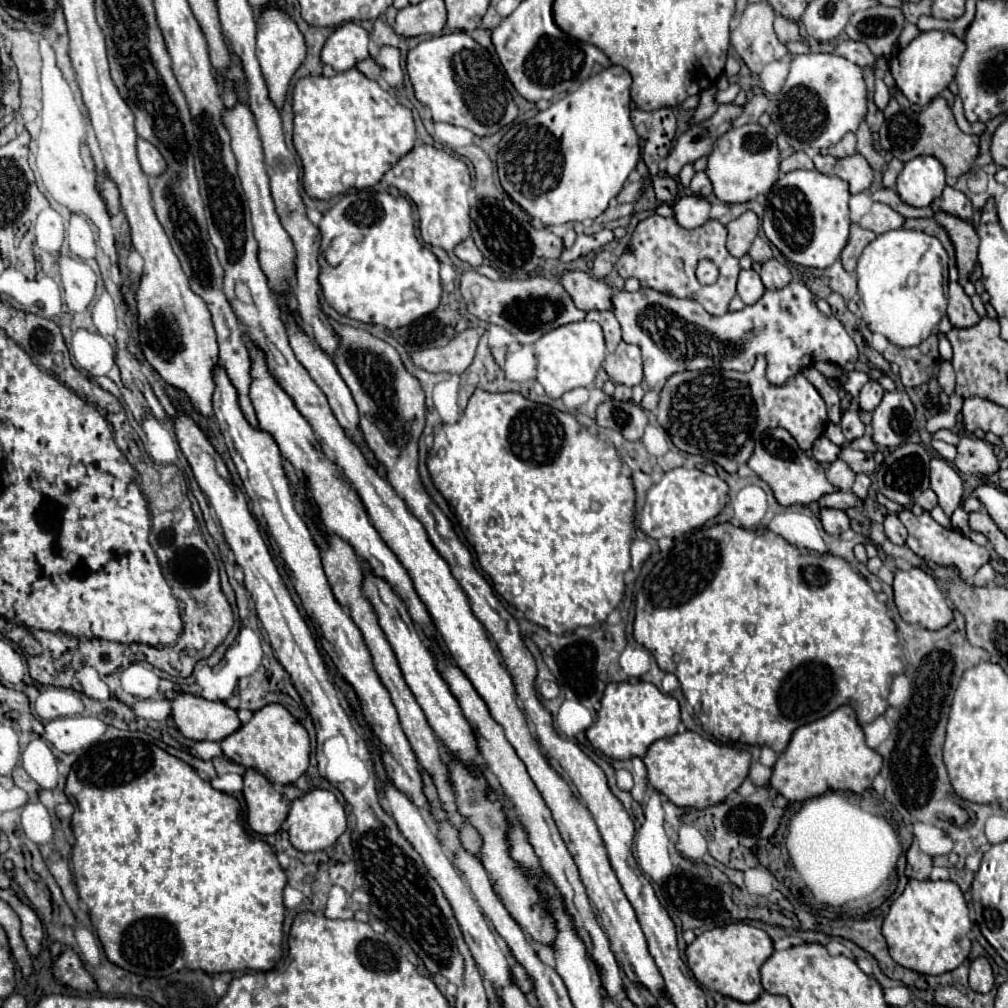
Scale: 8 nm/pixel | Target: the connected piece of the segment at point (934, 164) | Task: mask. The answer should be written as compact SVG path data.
M916 157L904 165L898 175L896 189L904 203L912 207L928 207L946 187L944 167L936 157Z

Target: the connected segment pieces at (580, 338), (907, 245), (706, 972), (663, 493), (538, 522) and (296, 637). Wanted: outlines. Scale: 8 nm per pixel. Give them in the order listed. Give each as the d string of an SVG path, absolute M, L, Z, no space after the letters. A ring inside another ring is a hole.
M592 321L568 323L564 327L552 329L546 335L542 335L534 343L534 353L538 359L536 381L544 387L548 397L562 397L570 389L590 387L594 383L594 377L606 357L604 335L598 323L592 323Z
M896 229L896 231L882 233L872 243L868 243L856 267L860 311L862 311L862 319L866 321L868 329L872 333L884 335L890 343L898 347L916 347L924 339L928 339L936 331L942 315L946 313L948 302L944 286L949 283L948 261L949 257L942 243L936 237L930 237L922 231Z
M746 923L714 927L710 931L704 931L686 949L688 967L702 987L718 991L742 1003L752 1003L760 997L760 967L772 953L772 939L762 929Z
M684 467L672 469L664 473L660 483L650 487L640 517L640 529L652 539L680 537L686 531L698 529L706 521L714 519L722 511L726 497L728 497L728 485L720 477L710 477L698 469L684 469Z
M482 389L474 391L458 423L440 427L440 431L434 437L434 445L428 453L428 471L434 481L434 487L444 495L450 509L454 511L466 541L474 547L478 563L482 571L492 579L496 593L502 595L506 603L522 611L528 621L546 627L550 633L556 635L570 633L578 627L594 627L604 623L612 609L622 601L624 573L630 569L630 545L634 531L634 485L630 477L624 477L620 473L620 469L622 465L614 445L608 445L590 435L586 429L580 427L574 415L532 403L520 393L488 393Z
M178 409L178 417L174 419L174 427L176 427L176 435L178 435L178 443L182 453L186 455L194 477L200 485L200 489L204 491L204 495L208 497L216 519L222 527L222 533L226 537L226 543L230 545L236 563L242 567L244 571L244 587L250 591L254 603L256 603L256 611L258 611L258 619L262 623L262 629L266 631L266 637L274 649L276 659L280 661L280 665L286 669L286 673L290 675L294 687L298 689L312 721L316 727L316 737L318 737L318 751L322 751L322 745L326 739L334 737L334 735L344 735L344 737L358 737L346 711L340 705L338 693L334 689L334 683L328 677L324 659L316 647L316 641L306 625L306 621L302 619L298 607L294 605L270 553L268 547L260 535L258 523L254 521L254 517L248 511L246 505L246 497L244 493L232 483L232 477L222 461L222 457L214 451L210 439L200 431L200 427L182 413L182 409Z

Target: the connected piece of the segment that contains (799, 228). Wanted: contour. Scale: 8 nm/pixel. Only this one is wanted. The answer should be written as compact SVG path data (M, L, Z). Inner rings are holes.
M816 169L784 173L768 193L762 229L770 243L774 243L788 261L804 267L826 269L840 257L848 243L852 223L848 199L848 185L836 175L830 177Z

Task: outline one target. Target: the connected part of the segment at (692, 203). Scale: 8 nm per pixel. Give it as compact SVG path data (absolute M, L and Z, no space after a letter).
M700 195L680 197L674 203L674 217L684 229L702 227L710 219L710 203Z

